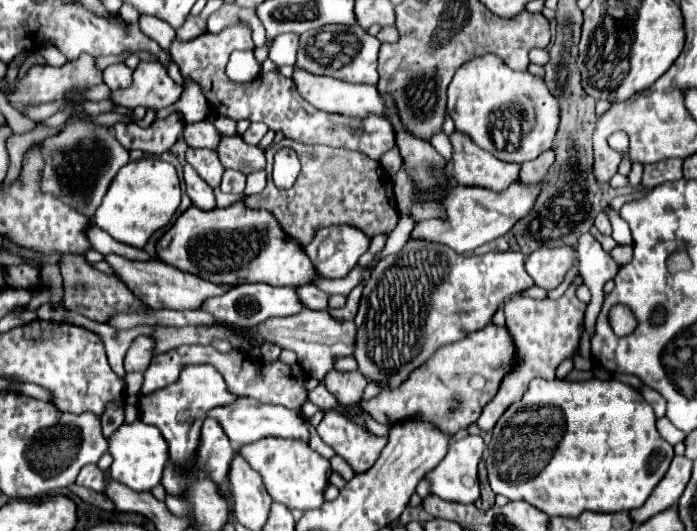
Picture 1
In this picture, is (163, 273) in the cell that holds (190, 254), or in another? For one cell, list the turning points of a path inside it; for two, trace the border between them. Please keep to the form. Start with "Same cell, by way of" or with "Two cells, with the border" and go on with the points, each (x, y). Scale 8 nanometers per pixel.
Two cells, with the border (157, 258), (180, 268), (182, 271), (199, 275), (202, 279), (212, 280), (214, 283), (234, 285)

